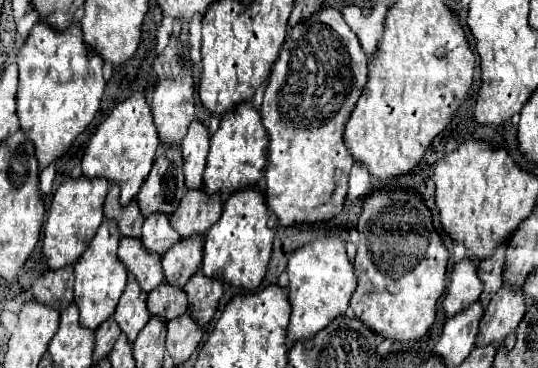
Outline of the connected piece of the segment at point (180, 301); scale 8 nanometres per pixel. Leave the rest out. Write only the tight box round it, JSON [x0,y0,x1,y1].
[148,281,188,319]

